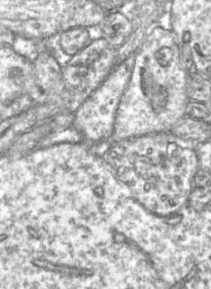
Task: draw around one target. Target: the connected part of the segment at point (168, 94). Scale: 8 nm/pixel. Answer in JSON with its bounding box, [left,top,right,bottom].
[109,26,189,142]

